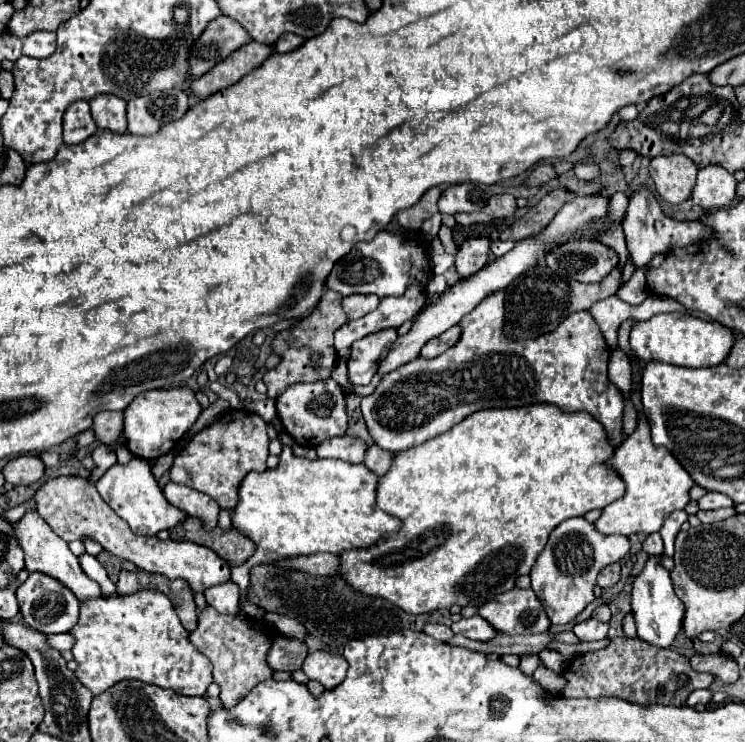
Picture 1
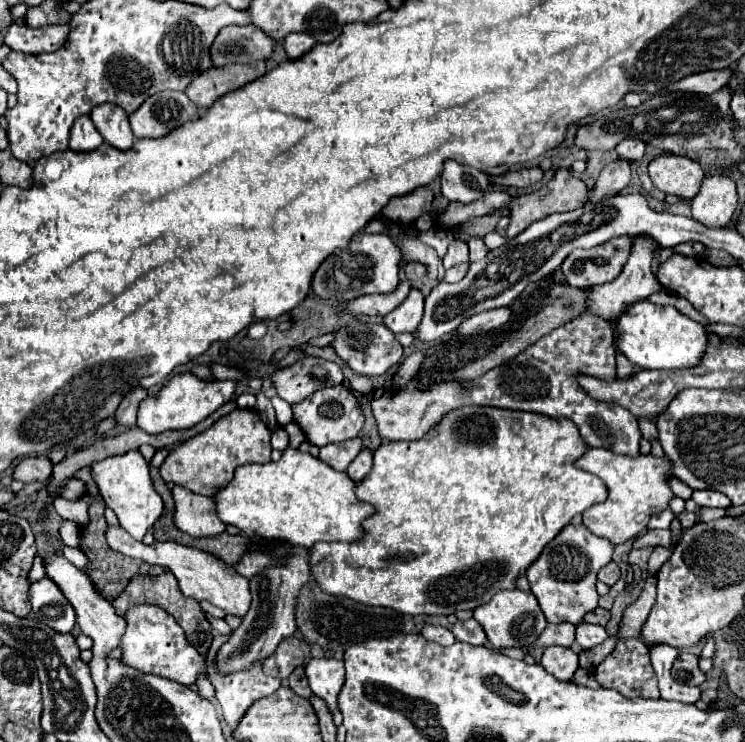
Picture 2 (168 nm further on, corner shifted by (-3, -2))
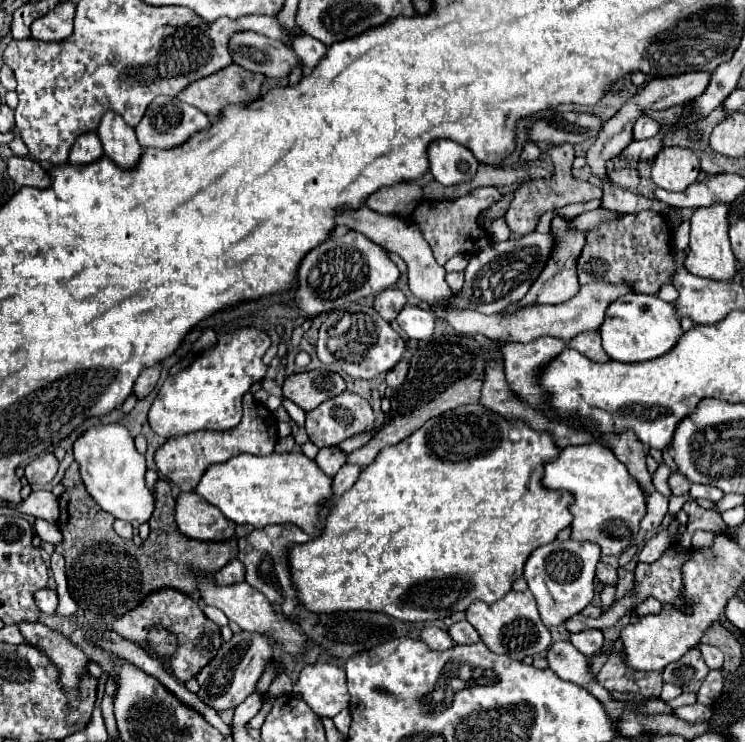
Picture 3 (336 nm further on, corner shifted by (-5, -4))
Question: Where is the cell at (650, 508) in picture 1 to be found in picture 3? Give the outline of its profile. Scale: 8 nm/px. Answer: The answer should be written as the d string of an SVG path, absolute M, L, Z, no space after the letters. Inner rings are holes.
M587 443L587 445L569 445L559 451L559 455L545 463L545 471L541 477L541 483L545 489L565 489L573 495L573 503L569 505L569 511L573 515L571 521L571 539L573 541L591 541L601 547L603 555L619 555L631 545L631 537L639 533L639 523L645 515L645 495L637 481L629 477L625 465L613 455L611 449L599 445L599 443Z

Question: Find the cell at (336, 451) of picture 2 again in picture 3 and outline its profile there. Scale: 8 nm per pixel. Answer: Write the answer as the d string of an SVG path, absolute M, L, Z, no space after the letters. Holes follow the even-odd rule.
M325 447L325 449L319 449L319 453L315 457L315 463L319 465L319 469L325 475L333 477L345 465L345 459L347 459L347 455L341 449L337 449L337 447Z

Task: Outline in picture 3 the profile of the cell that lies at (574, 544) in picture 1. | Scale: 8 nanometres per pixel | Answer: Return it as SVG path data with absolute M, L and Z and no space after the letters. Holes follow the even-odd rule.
M553 541L539 547L531 553L525 563L525 581L529 591L537 601L541 621L547 627L557 627L565 623L575 613L581 613L593 599L593 579L595 565L601 559L601 551L595 543L577 543L577 541Z

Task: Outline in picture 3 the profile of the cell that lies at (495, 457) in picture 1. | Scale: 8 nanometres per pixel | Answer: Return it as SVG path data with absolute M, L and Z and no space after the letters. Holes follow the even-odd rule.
M461 405L449 413L443 413L441 417L429 419L421 429L399 441L397 445L385 447L377 459L361 471L361 477L353 485L353 489L345 491L337 505L329 511L323 533L317 539L307 541L305 545L287 545L289 549L289 569L293 577L293 589L297 589L299 603L309 609L311 613L331 613L331 611L379 611L387 613L401 621L435 621L449 617L449 611L465 611L473 601L485 601L493 603L501 599L505 593L511 591L513 581L523 577L523 565L531 551L537 547L543 547L551 541L555 541L555 535L565 529L571 523L569 513L569 501L571 495L565 491L547 491L541 485L543 465L557 457L559 449L553 443L553 437L549 433L537 433L529 429L523 421L515 423L521 431L521 439L517 443L509 441L509 421L501 415L485 409L483 405Z

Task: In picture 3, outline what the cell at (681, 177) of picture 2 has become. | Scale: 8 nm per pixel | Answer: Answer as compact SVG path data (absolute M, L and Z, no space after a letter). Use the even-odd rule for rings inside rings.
M665 147L653 159L651 179L661 189L683 191L693 181L697 181L699 169L701 169L701 161L691 149Z

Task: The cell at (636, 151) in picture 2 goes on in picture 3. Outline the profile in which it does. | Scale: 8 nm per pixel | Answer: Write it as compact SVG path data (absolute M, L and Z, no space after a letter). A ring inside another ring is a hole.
M639 117L635 127L633 127L633 137L635 139L649 139L659 131L661 125L657 125L657 121L653 121L651 117Z

